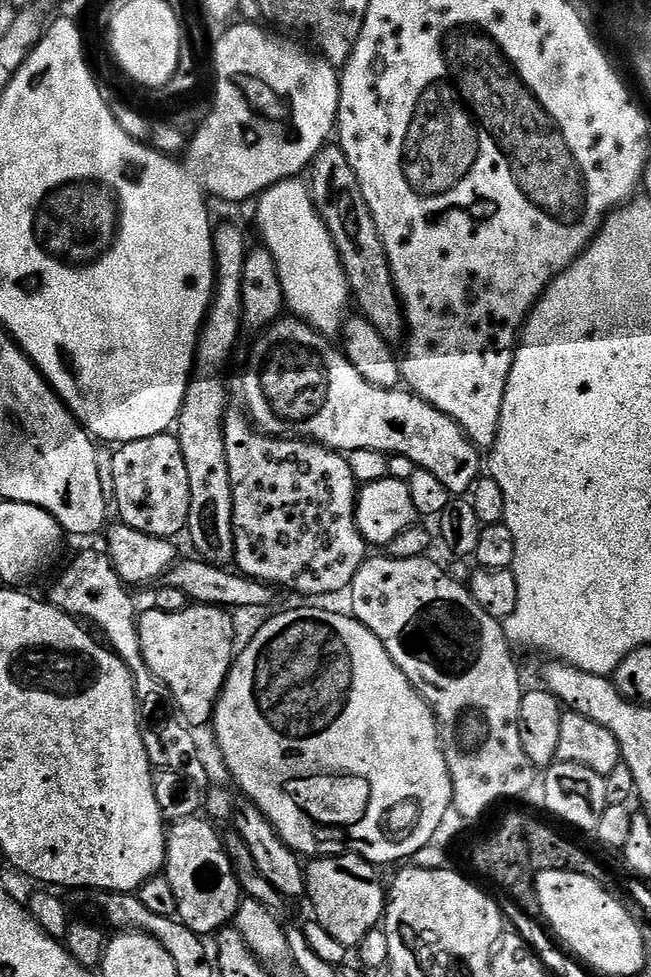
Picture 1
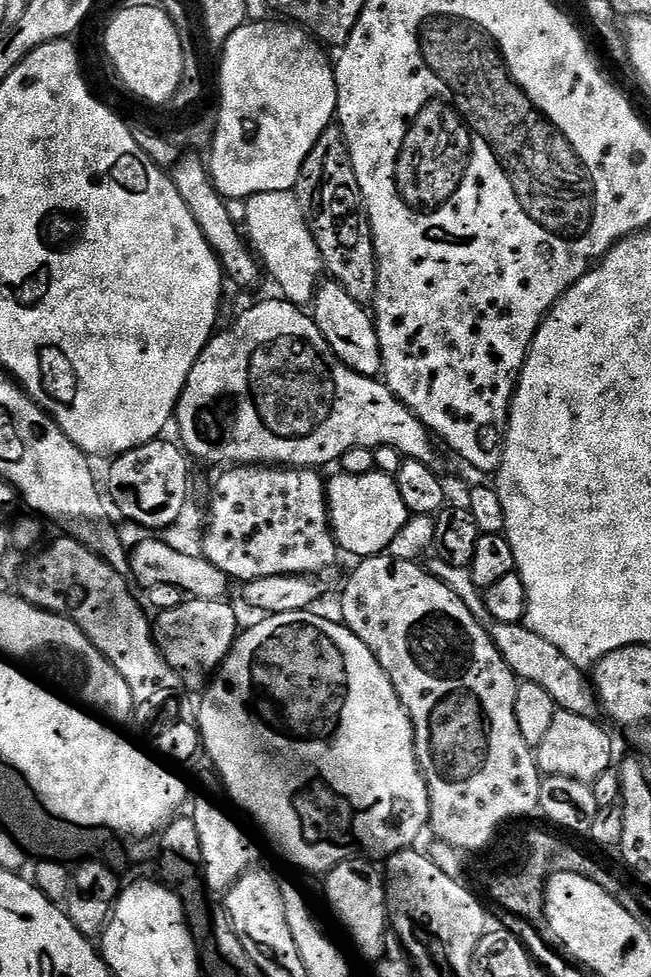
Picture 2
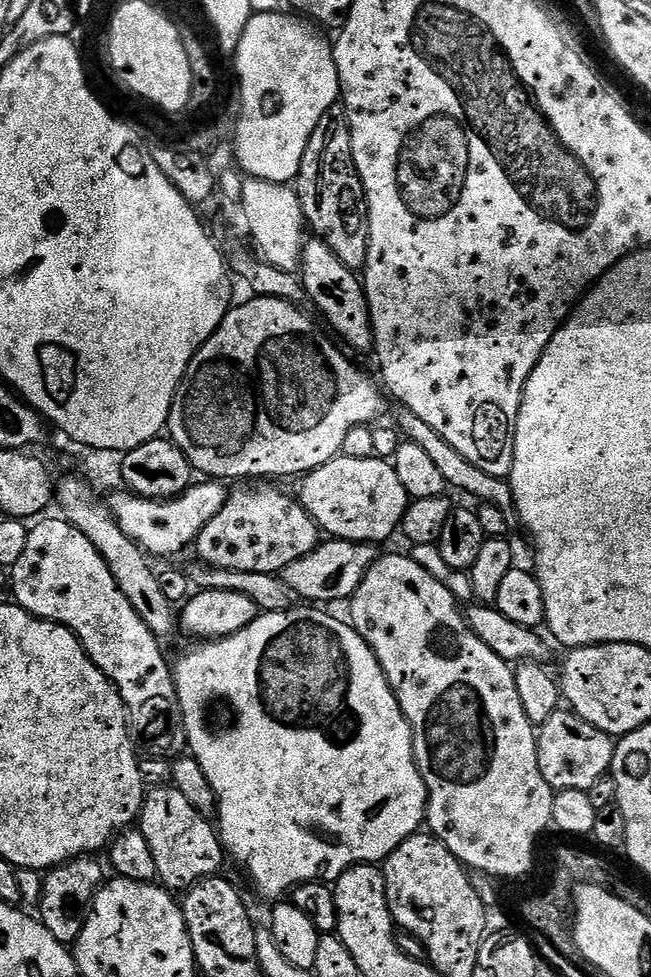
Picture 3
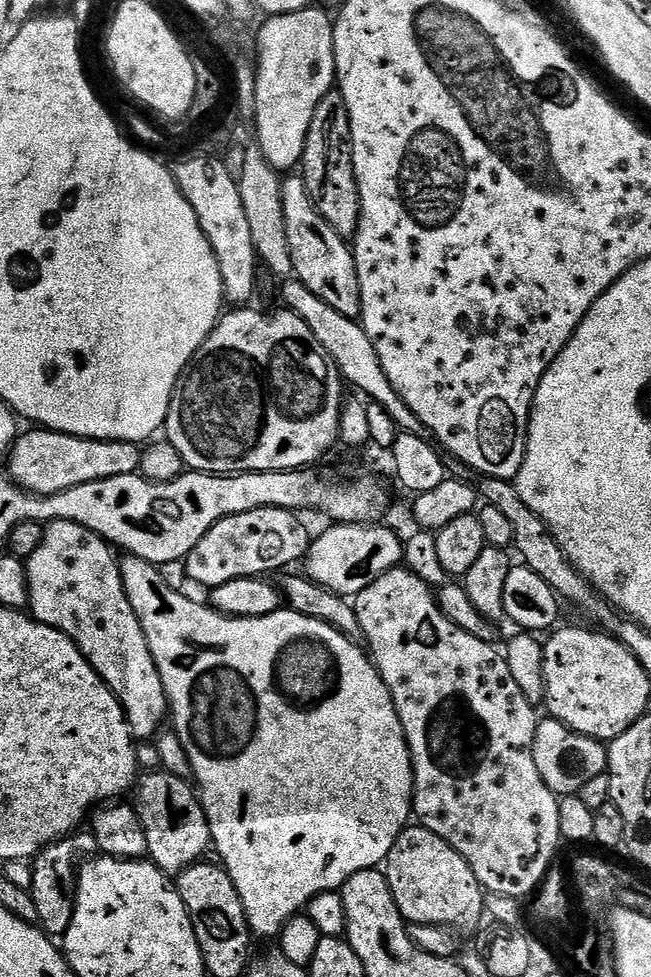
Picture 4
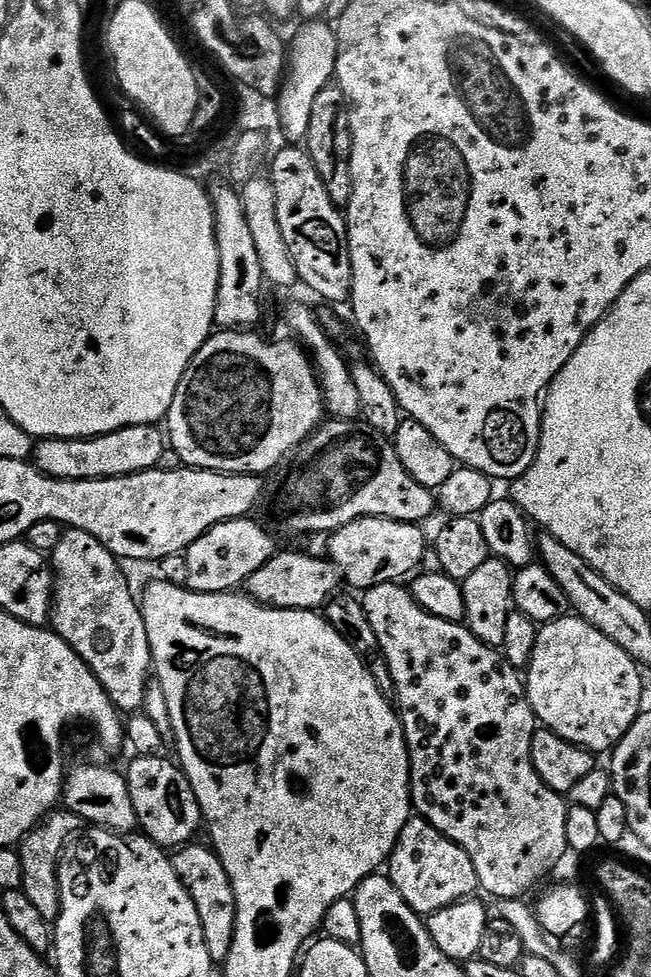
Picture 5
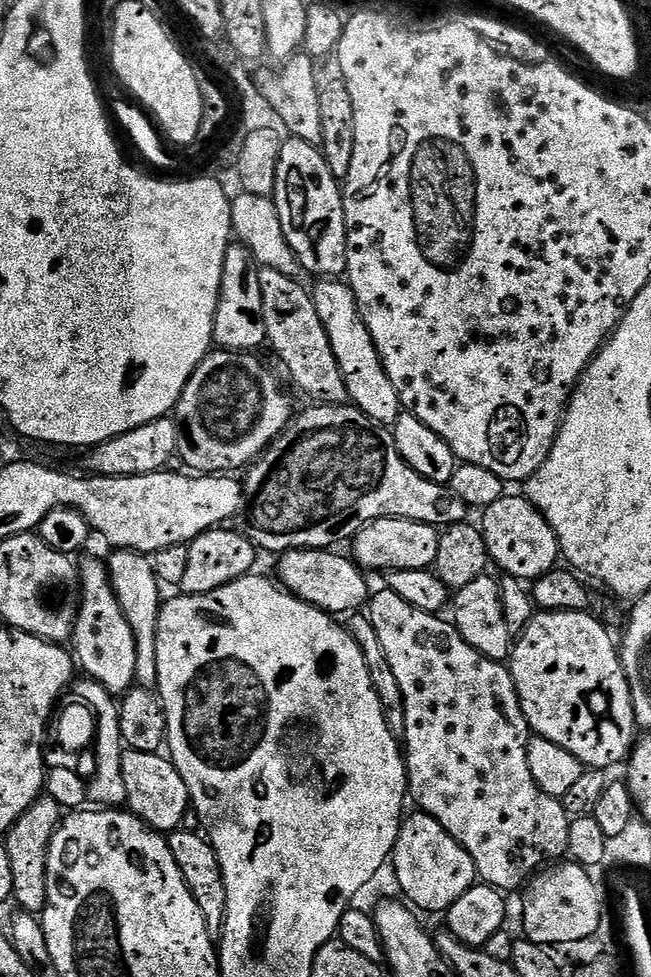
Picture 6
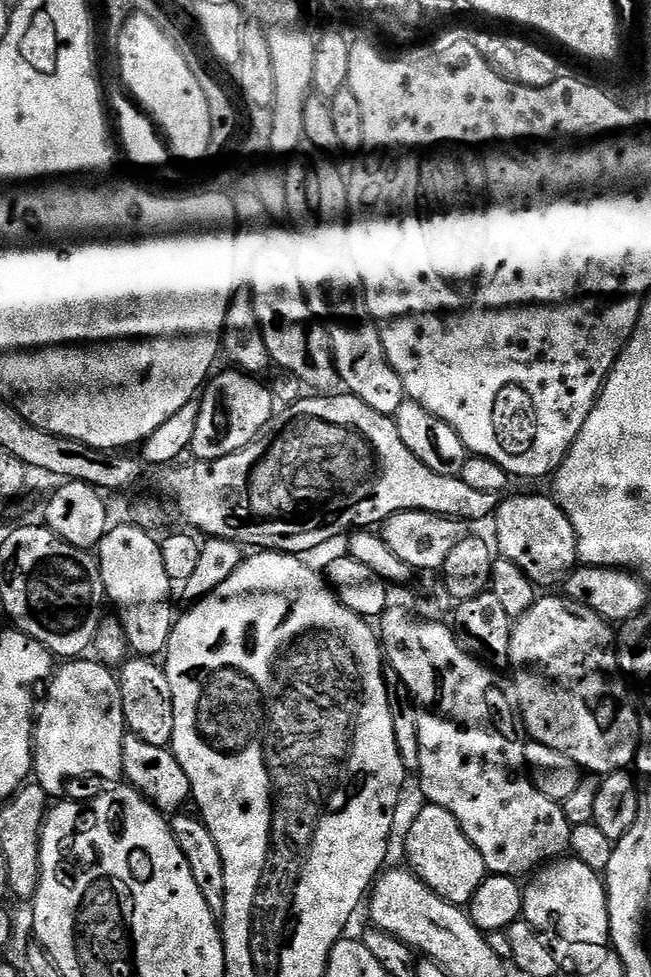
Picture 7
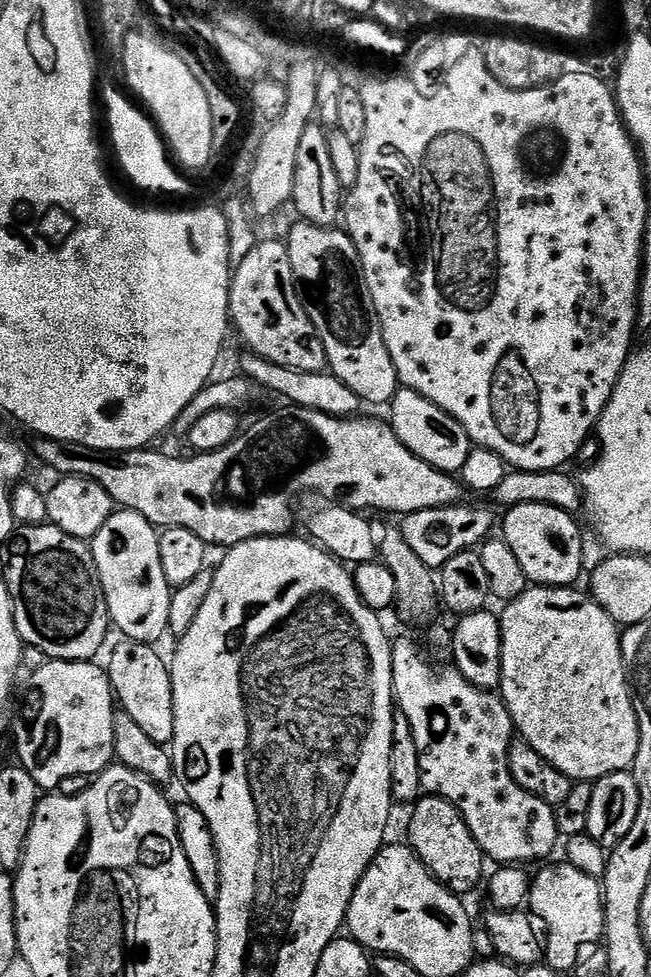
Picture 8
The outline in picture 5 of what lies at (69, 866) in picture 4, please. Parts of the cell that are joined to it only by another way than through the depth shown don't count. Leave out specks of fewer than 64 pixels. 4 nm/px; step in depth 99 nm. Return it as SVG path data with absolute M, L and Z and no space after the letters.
M53 810L18 845L22 858L22 891L50 925L55 925L56 919L60 917L60 883L58 882L60 855L64 853L66 842L71 841L81 828L82 821L74 813L67 810Z

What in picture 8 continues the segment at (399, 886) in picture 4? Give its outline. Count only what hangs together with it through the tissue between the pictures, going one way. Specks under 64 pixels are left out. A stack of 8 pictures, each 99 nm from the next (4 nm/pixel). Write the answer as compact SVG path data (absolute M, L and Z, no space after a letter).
M424 794L416 801L411 812L412 821L408 824L406 840L420 861L432 871L432 877L457 894L474 891L480 879L482 884L486 876L486 857L458 809L440 796Z

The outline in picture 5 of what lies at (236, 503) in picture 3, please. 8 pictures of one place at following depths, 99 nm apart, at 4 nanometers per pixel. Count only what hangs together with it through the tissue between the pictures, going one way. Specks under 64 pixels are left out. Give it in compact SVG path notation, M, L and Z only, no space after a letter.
M252 518L215 524L183 553L188 571L187 587L194 592L230 592L247 585L250 574L262 570L262 566L276 555L278 545L272 540L275 540L273 533L263 523L255 524Z

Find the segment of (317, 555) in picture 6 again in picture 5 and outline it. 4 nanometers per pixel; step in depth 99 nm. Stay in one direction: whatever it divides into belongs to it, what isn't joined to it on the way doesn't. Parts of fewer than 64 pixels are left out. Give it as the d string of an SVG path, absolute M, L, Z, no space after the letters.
M277 551L276 555L270 558L270 562L262 566L262 570L254 570L254 574L250 574L246 585L247 595L263 604L265 608L323 609L328 601L341 591L342 577L331 559L321 556Z

